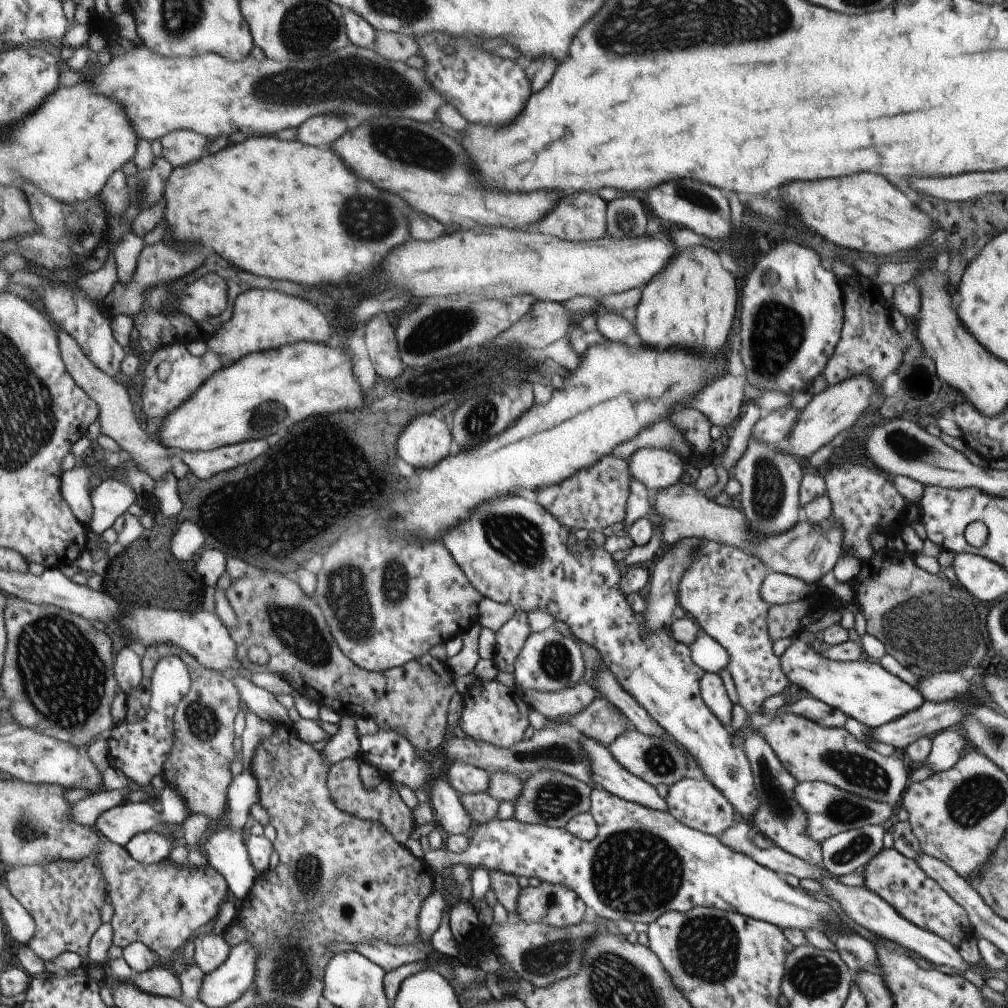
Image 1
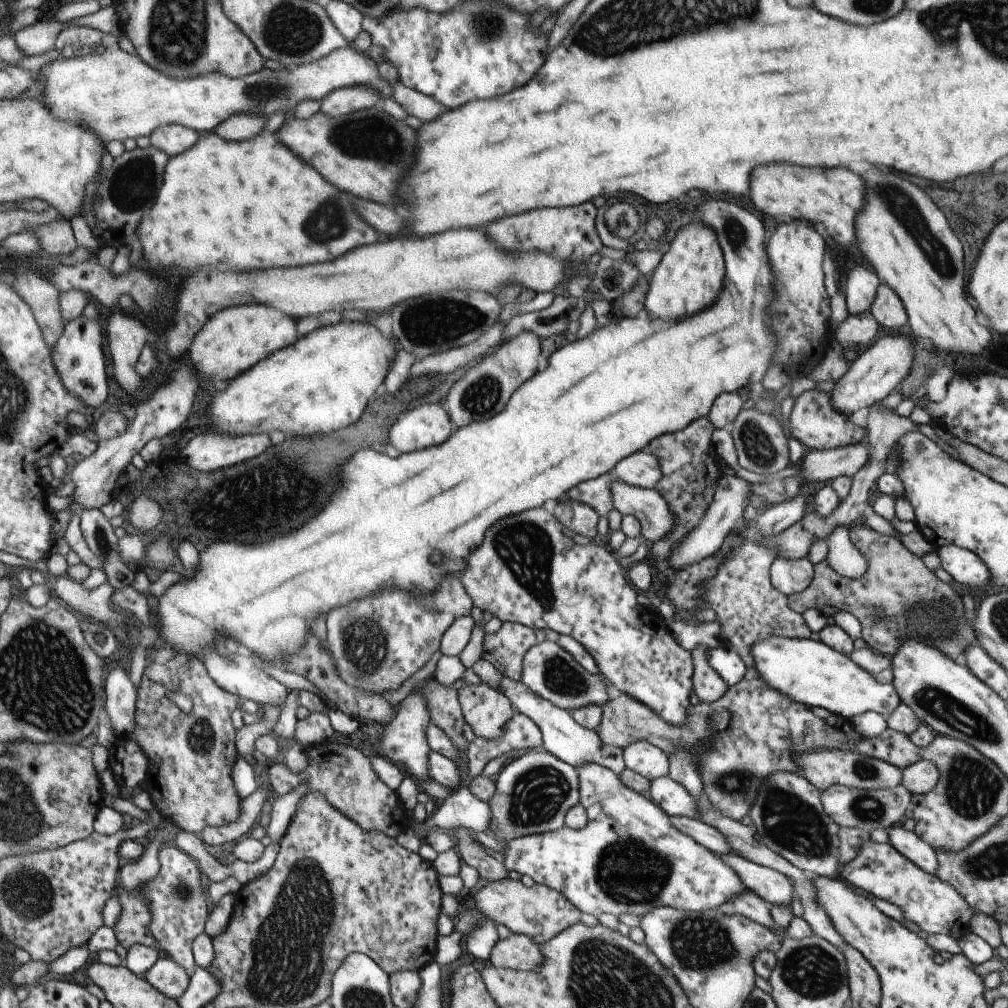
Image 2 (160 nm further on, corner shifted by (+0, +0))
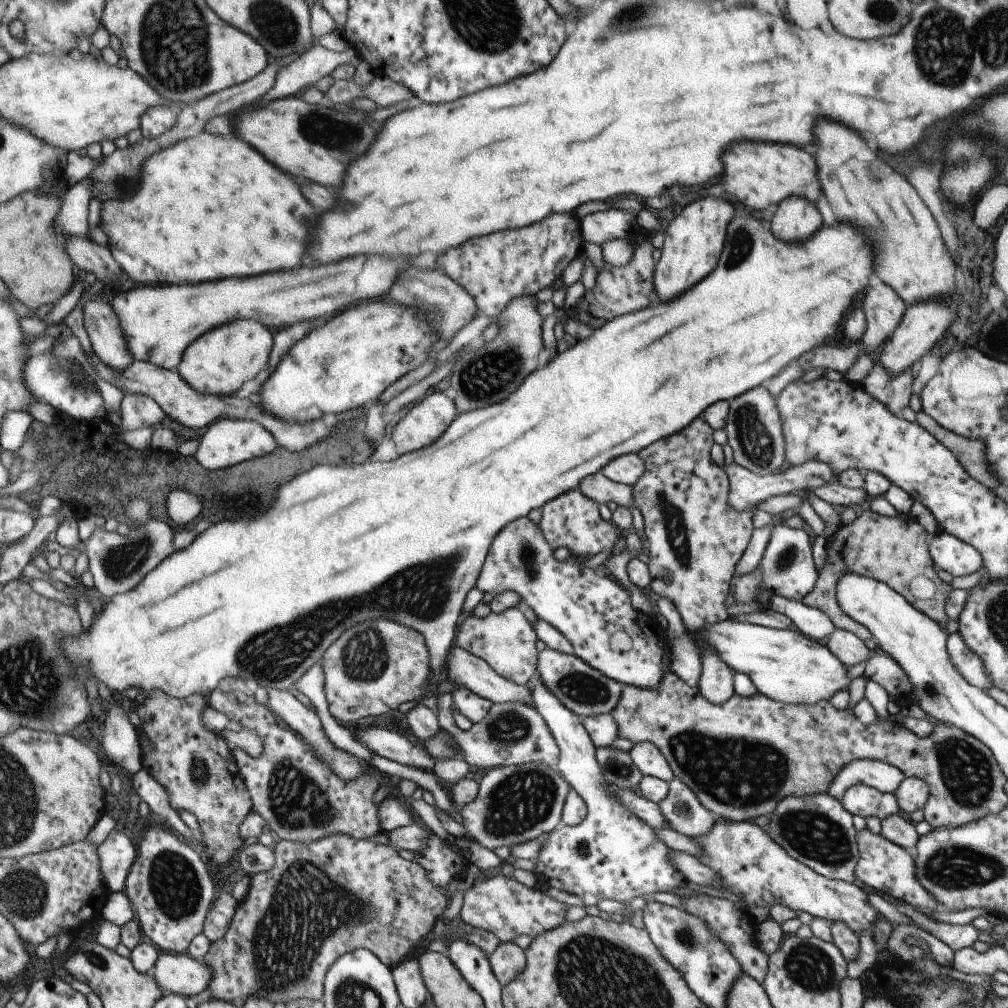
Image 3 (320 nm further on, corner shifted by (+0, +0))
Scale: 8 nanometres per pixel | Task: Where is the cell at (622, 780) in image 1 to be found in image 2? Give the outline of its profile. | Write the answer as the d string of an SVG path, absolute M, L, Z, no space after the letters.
M482 658L475 661L471 666L471 670L479 678L481 683L485 683L493 690L503 693L503 696L506 696L510 700L513 710L526 716L537 725L542 736L542 750L549 752L559 760L565 761L573 768L583 763L595 763L608 768L617 776L625 768L622 759L622 749L613 745L603 744L603 741L595 731L590 731L579 726L568 711L537 696L537 694L531 692L521 682L503 676Z

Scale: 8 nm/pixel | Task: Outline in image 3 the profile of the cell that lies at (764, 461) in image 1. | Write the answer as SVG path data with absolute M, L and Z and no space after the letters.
M757 386L733 400L729 400L729 416L722 430L726 434L726 443L732 450L733 460L743 468L755 469L755 471L769 471L770 469L781 469L784 467L784 438L781 428L780 416L776 412L775 398L765 391L766 387Z

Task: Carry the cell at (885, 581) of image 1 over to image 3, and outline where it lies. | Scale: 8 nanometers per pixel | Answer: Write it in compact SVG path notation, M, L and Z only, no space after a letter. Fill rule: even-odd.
M862 506L858 509L855 520L837 527L836 530L834 537L825 542L826 558L821 572L817 573L818 579L801 600L805 606L818 608L833 623L835 629L851 631L862 641L869 639L871 633L863 625L851 620L839 608L835 598L837 577L849 571L885 583L913 605L917 612L925 613L925 616L944 627L949 620L944 612L944 602L953 588L937 577L928 553L929 535L913 516L909 513L898 513L896 517L886 517ZM917 580L929 580L929 584L933 584L931 598L918 599L913 596L913 584L917 584Z

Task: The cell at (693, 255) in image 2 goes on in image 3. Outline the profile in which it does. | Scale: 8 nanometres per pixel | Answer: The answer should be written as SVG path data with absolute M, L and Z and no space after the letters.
M703 196L684 206L683 210L669 221L663 231L663 243L657 263L654 263L652 276L654 290L661 300L679 296L681 292L685 292L685 288L693 286L715 268L717 256L723 248L725 228L731 218L733 206L727 200Z

